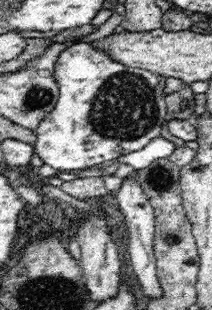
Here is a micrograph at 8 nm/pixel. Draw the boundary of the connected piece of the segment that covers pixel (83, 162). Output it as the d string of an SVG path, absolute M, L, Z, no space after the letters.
M78 43L60 53L54 75L59 87L58 101L53 110L41 119L33 144L36 155L46 165L64 172L104 166L117 161L121 155L146 147L148 141L160 136L162 125L166 123L165 96L158 88L158 76L151 71L126 67L108 58L108 54L92 48L92 44Z

